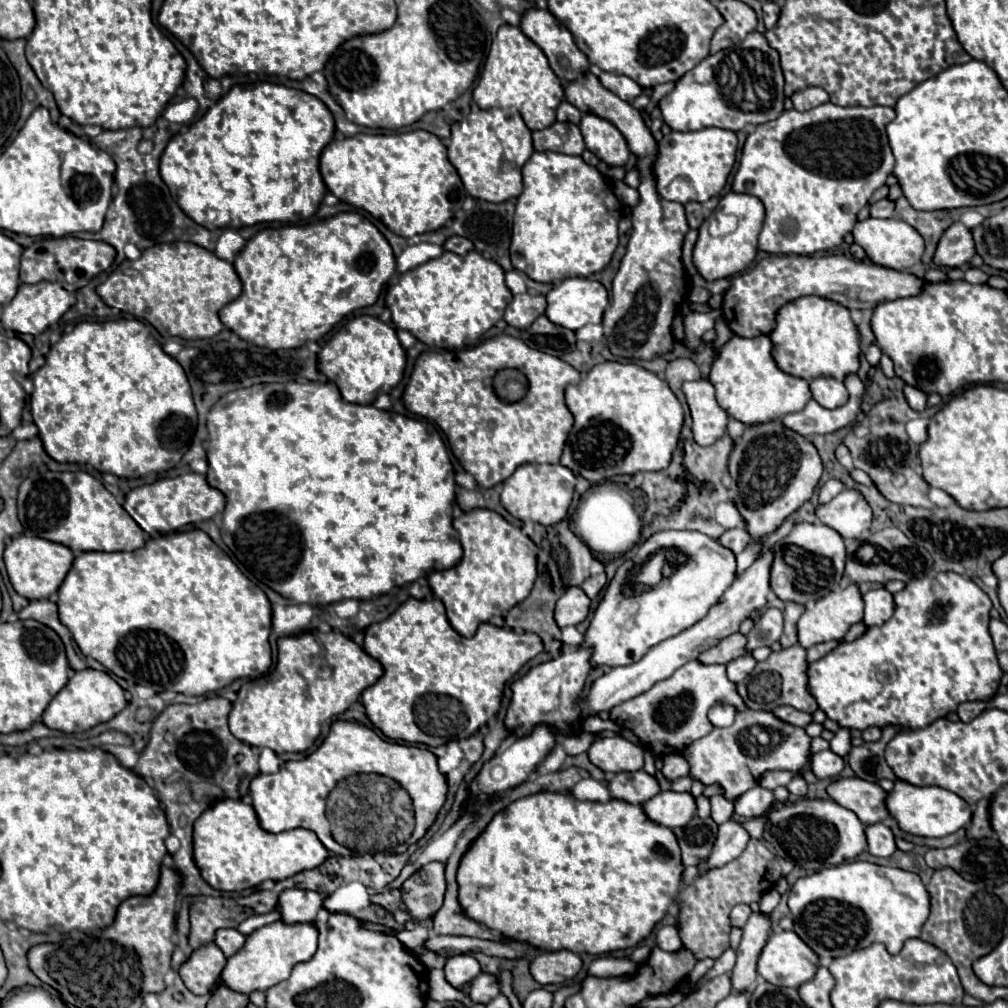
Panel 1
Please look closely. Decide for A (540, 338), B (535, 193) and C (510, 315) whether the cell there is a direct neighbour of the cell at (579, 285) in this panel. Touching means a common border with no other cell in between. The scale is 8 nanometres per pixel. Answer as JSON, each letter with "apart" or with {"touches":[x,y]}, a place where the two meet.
{"A":{"touches":[557,324]},"B":{"touches":[574,275]},"C":{"touches":[546,304]}}

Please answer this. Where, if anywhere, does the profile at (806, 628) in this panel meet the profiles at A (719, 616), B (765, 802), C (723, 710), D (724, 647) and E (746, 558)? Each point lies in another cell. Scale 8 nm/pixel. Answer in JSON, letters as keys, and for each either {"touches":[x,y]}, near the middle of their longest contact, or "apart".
{"A":"apart","B":"apart","C":"apart","D":"apart","E":"apart"}

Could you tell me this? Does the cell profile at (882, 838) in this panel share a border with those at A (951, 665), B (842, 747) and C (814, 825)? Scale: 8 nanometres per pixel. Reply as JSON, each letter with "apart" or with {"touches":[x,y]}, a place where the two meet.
{"A":"apart","B":"apart","C":{"touches":[865,837]}}

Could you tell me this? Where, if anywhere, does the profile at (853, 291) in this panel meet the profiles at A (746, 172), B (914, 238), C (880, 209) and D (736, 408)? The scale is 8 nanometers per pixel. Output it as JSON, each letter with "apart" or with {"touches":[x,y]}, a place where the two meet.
{"A":{"touches":[799,254]},"B":{"touches":[887,267]},"C":"apart","D":{"touches":[749,337]}}

